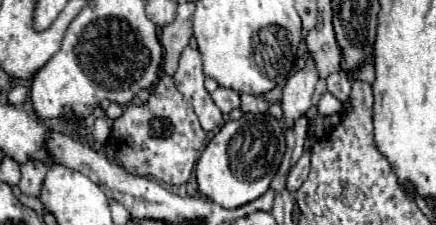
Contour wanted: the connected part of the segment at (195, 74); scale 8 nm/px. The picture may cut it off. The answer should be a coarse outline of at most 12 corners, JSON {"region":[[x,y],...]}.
{"region":[[183,49],[173,79],[205,131],[223,113],[203,87],[199,49]]}

